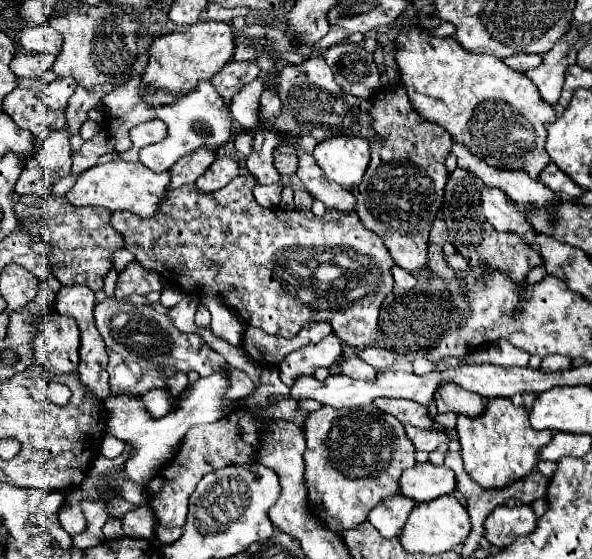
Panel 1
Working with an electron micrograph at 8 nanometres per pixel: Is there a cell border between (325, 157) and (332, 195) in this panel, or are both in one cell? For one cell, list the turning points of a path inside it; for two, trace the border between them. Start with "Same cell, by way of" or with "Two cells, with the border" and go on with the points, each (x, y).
Two cells, with the border (312, 154), (316, 164), (320, 166), (326, 178), (337, 182), (341, 187), (349, 189)

